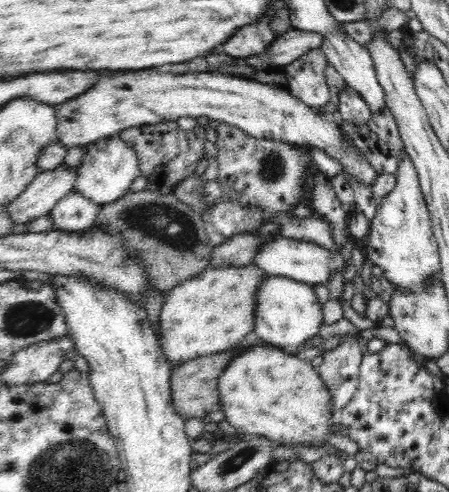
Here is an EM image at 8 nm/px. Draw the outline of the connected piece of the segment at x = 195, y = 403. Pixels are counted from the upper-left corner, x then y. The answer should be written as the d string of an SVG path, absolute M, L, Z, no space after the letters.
M233 346L221 353L203 356L188 362L179 364L172 368L169 378L171 387L172 408L183 419L203 418L204 415L218 409L219 394L217 394L218 375L223 371L227 362L238 352L238 348Z

